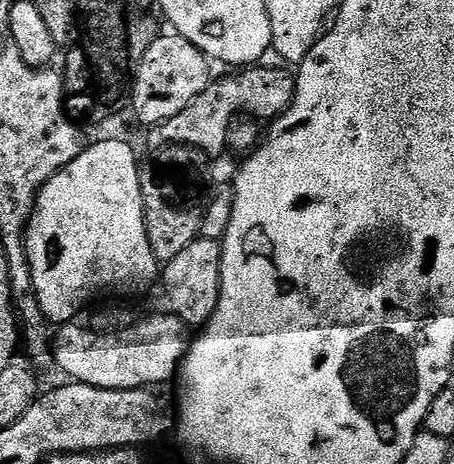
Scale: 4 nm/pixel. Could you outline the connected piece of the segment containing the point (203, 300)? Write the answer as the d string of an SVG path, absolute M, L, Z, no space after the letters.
M201 238L190 242L178 258L167 261L162 268L162 284L168 295L168 304L176 317L189 326L203 326L214 313L220 302L220 263L222 244L219 239Z

